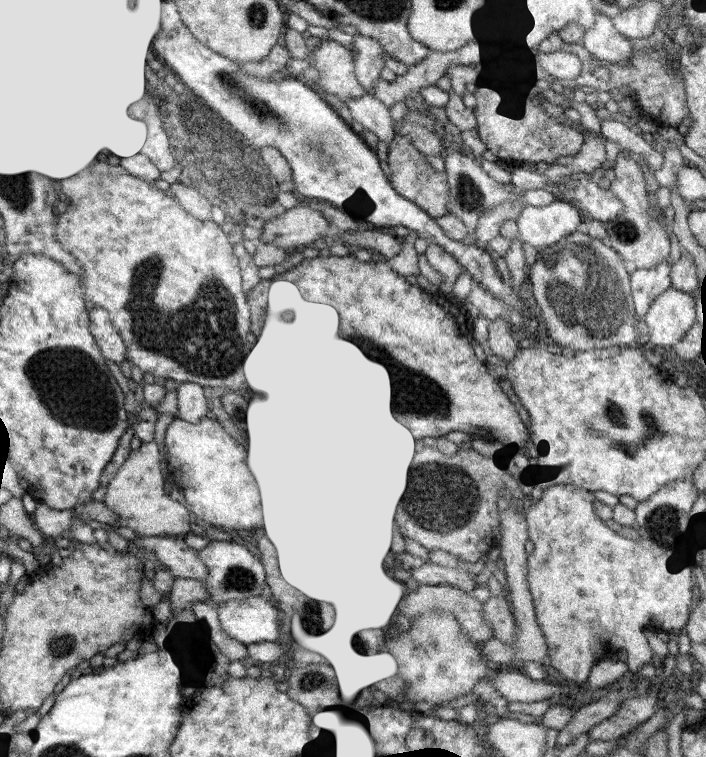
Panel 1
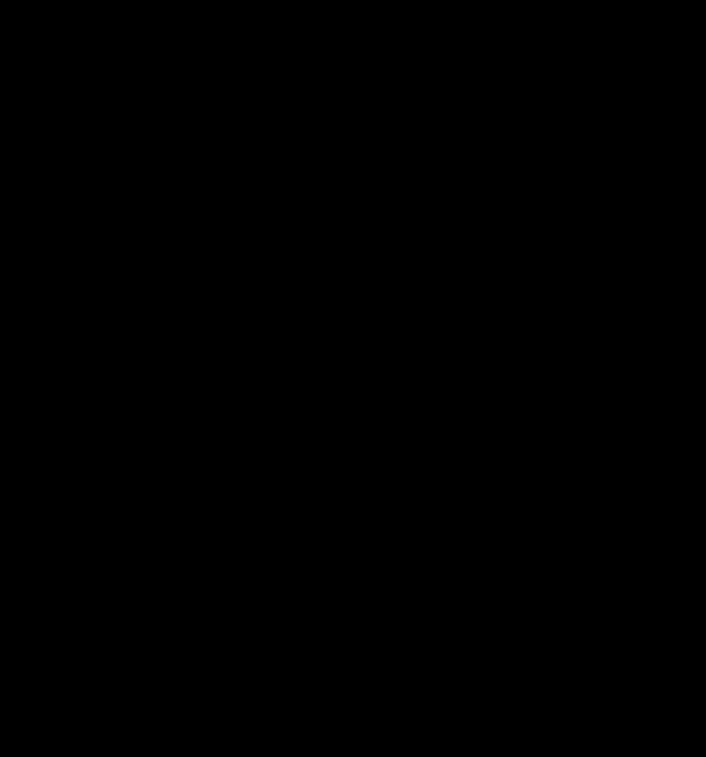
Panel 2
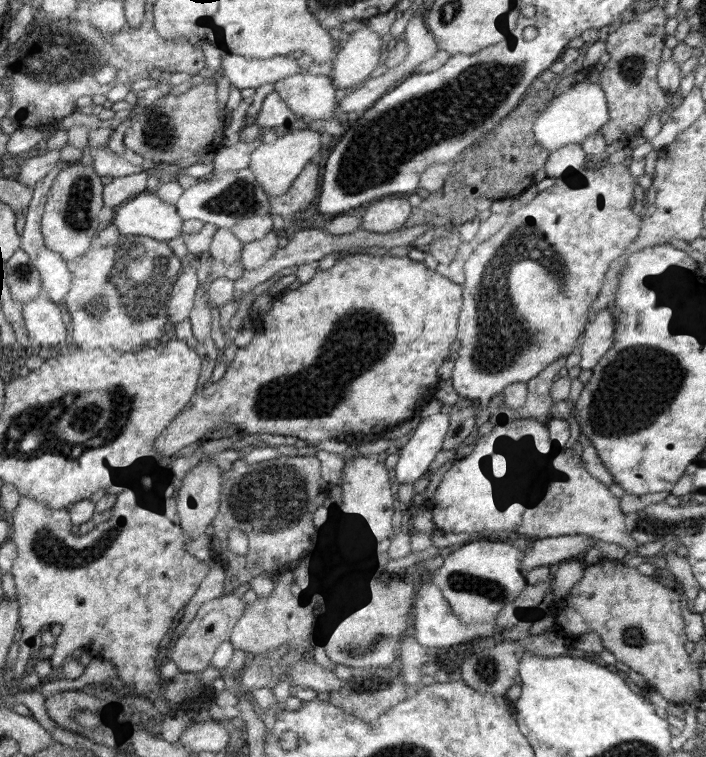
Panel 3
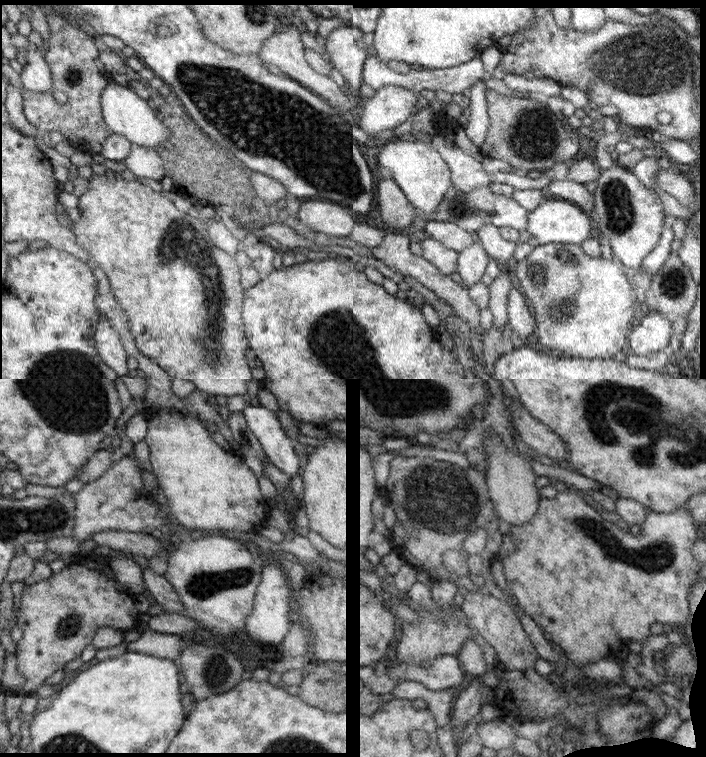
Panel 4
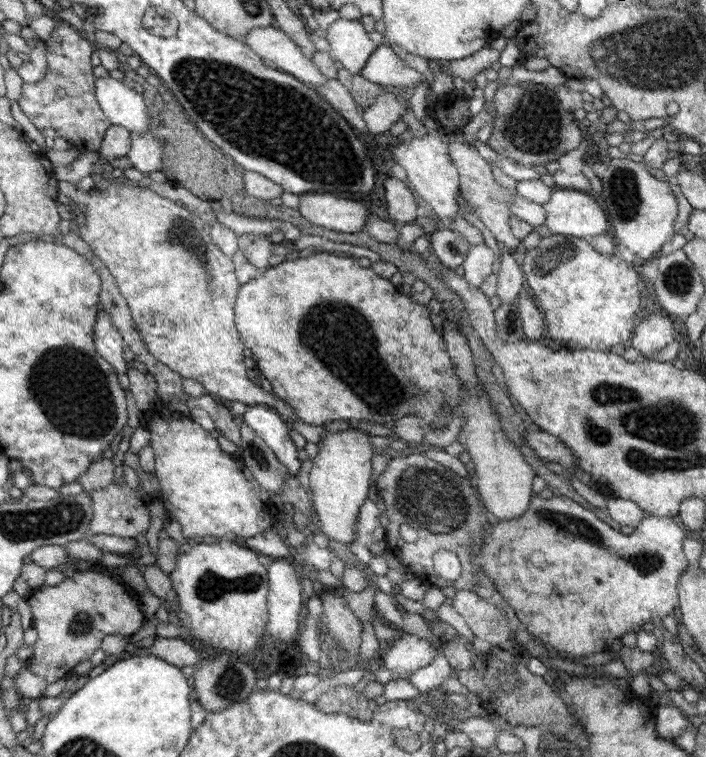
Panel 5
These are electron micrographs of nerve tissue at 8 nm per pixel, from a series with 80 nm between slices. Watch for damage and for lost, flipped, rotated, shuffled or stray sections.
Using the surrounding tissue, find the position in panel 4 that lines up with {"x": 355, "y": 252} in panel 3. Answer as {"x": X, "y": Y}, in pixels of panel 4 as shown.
{"x": 352, "y": 257}

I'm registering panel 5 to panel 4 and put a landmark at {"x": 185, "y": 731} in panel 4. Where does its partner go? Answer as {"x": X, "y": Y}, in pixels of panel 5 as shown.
{"x": 193, "y": 736}

